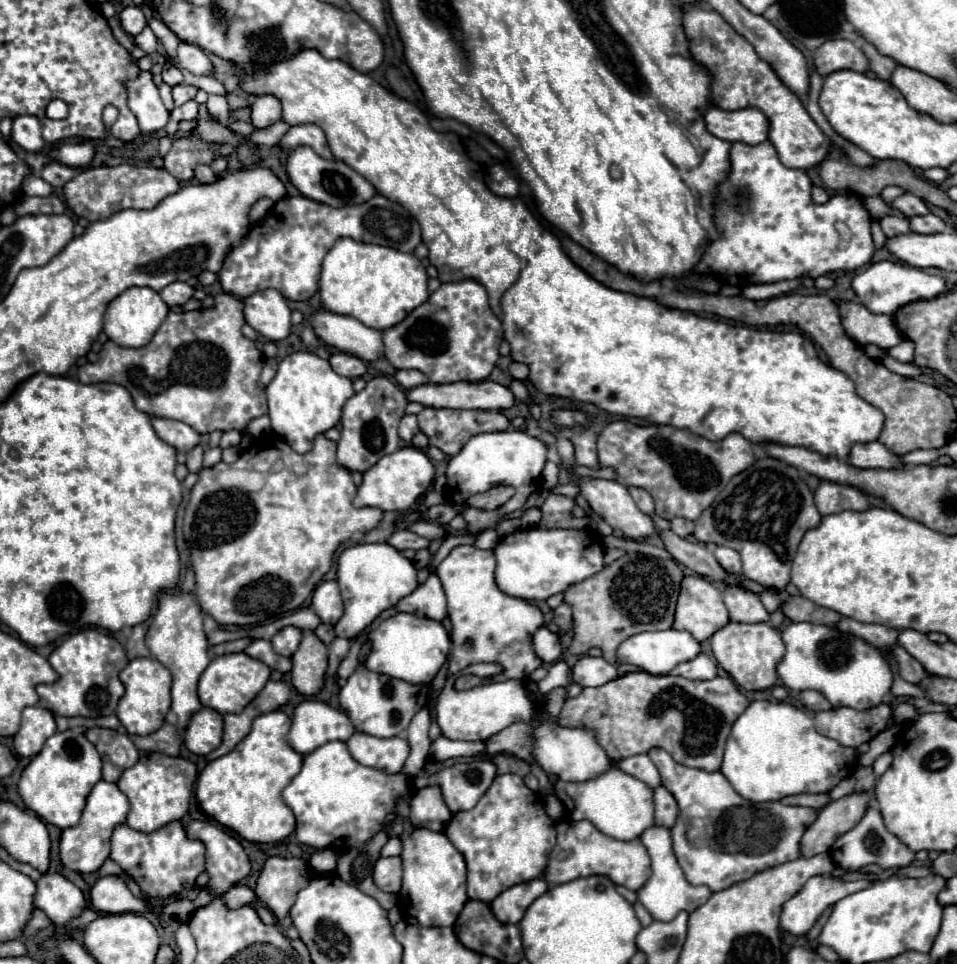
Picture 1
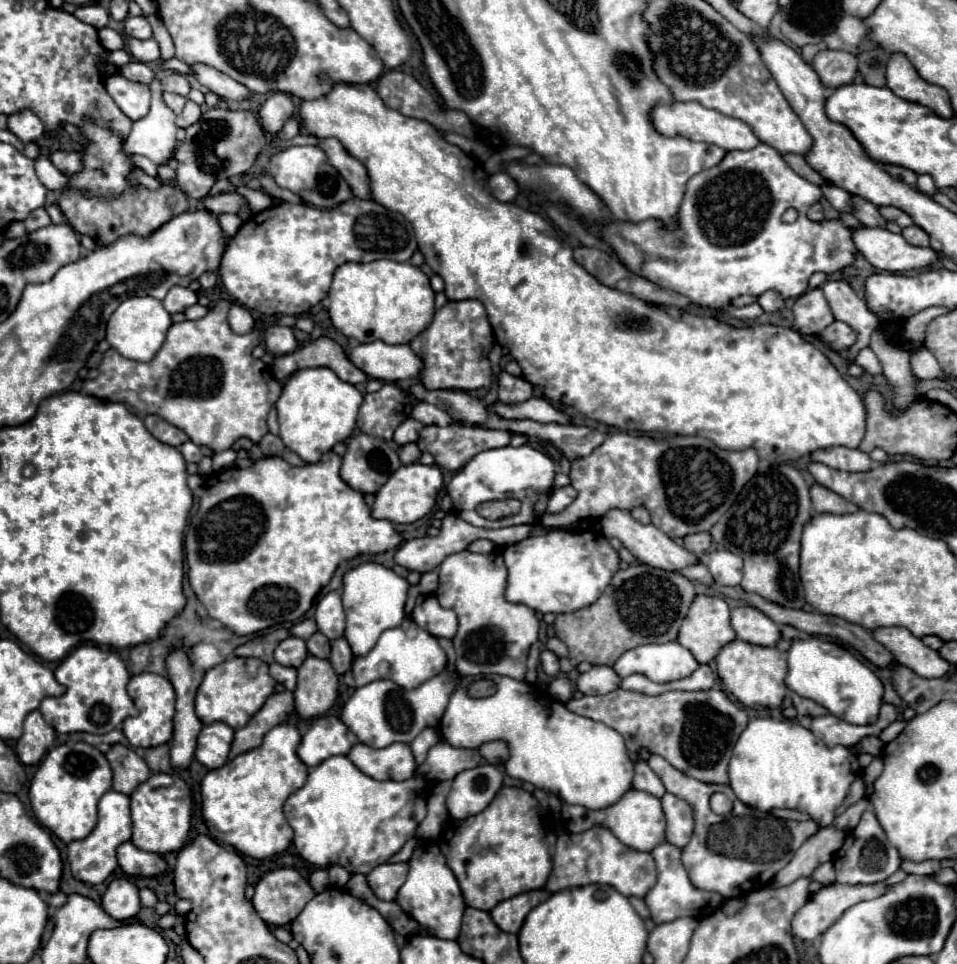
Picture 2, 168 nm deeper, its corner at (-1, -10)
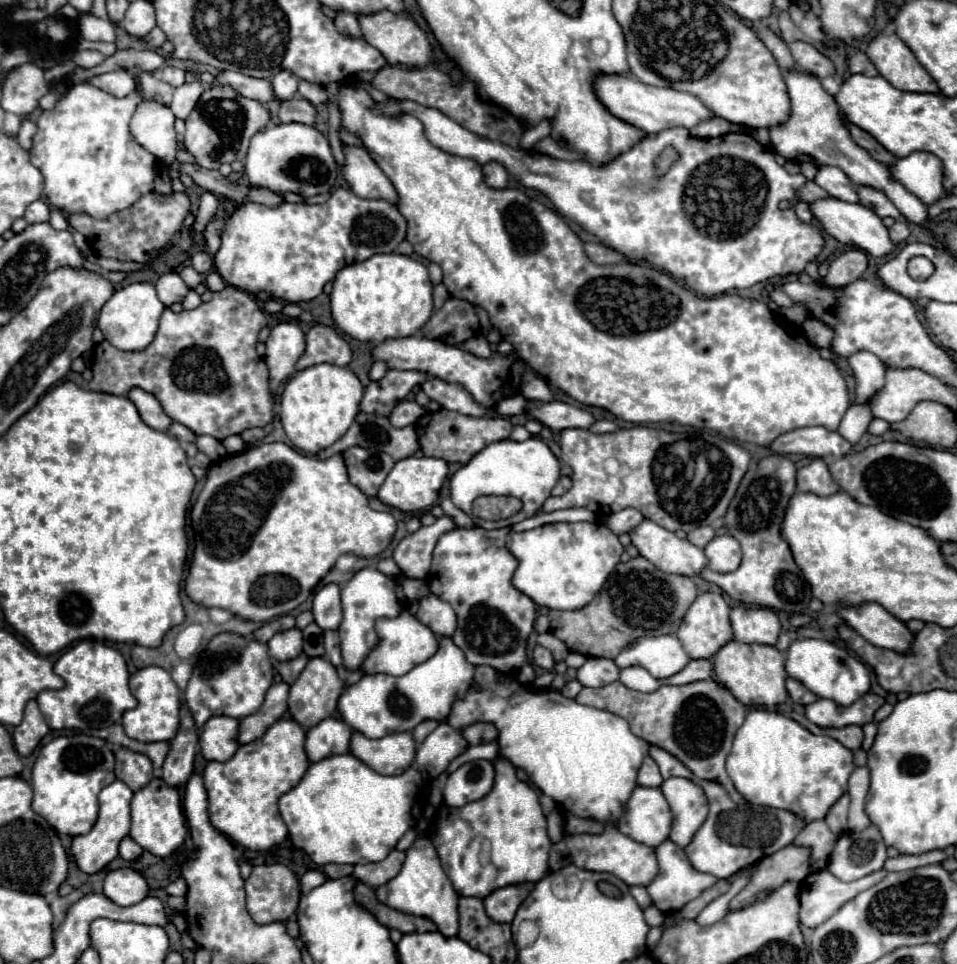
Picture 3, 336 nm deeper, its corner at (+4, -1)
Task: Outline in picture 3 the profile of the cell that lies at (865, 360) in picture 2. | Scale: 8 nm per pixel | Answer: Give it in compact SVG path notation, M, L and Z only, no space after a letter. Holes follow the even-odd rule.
M858 351L848 359L854 377L856 377L856 401L854 403L870 403L870 399L884 387L886 367L884 363L870 351Z

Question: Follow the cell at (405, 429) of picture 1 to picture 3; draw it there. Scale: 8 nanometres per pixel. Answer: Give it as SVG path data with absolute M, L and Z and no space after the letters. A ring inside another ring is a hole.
M400 401L390 413L390 423L394 427L406 427L416 423L424 413L426 411L416 401Z

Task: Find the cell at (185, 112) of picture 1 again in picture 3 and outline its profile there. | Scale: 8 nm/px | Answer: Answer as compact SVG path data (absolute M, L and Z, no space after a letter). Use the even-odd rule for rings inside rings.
M192 81L192 83L180 85L174 91L174 99L172 99L172 105L170 105L174 115L178 119L186 119L190 115L190 111L194 109L194 105L198 103L202 91L204 91L204 85L200 81Z

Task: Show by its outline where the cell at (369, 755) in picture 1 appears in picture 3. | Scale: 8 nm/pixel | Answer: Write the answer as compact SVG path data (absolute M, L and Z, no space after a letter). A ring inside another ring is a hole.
M356 731L350 753L382 775L400 775L414 761L416 741L412 733L388 733L382 739L370 739Z

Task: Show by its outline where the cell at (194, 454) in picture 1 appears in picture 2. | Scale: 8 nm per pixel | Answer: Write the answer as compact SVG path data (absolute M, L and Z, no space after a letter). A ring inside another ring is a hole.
M191 440L189 442L185 442L183 446L179 446L179 452L183 454L183 458L185 458L185 462L195 462L195 464L199 464L201 462L201 450L199 450L199 446L197 444L193 444Z

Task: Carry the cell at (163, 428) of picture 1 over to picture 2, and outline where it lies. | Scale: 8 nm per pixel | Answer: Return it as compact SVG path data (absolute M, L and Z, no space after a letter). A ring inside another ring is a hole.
M151 414L151 416L147 416L143 422L145 422L147 430L149 430L159 442L163 442L163 444L169 444L169 446L175 446L175 448L177 448L177 446L181 446L183 442L189 440L183 430L171 426L169 422L165 422L165 420L159 418L159 416L153 416L153 414Z

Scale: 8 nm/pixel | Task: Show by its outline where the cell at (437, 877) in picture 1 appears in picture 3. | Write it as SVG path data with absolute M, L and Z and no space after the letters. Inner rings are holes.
M418 837L414 841L414 845L406 851L402 871L388 883L380 885L376 889L376 897L380 903L396 911L432 919L440 929L440 933L446 937L454 937L458 933L458 893L450 885L450 879L446 877L440 859L436 855L436 849L428 837Z

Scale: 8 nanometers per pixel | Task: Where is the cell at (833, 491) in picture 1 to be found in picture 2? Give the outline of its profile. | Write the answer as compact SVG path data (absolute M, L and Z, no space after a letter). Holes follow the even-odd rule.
M815 484L811 488L811 502L813 502L813 510L817 514L853 514L859 510L855 504L847 502L839 494L835 494L819 484Z

